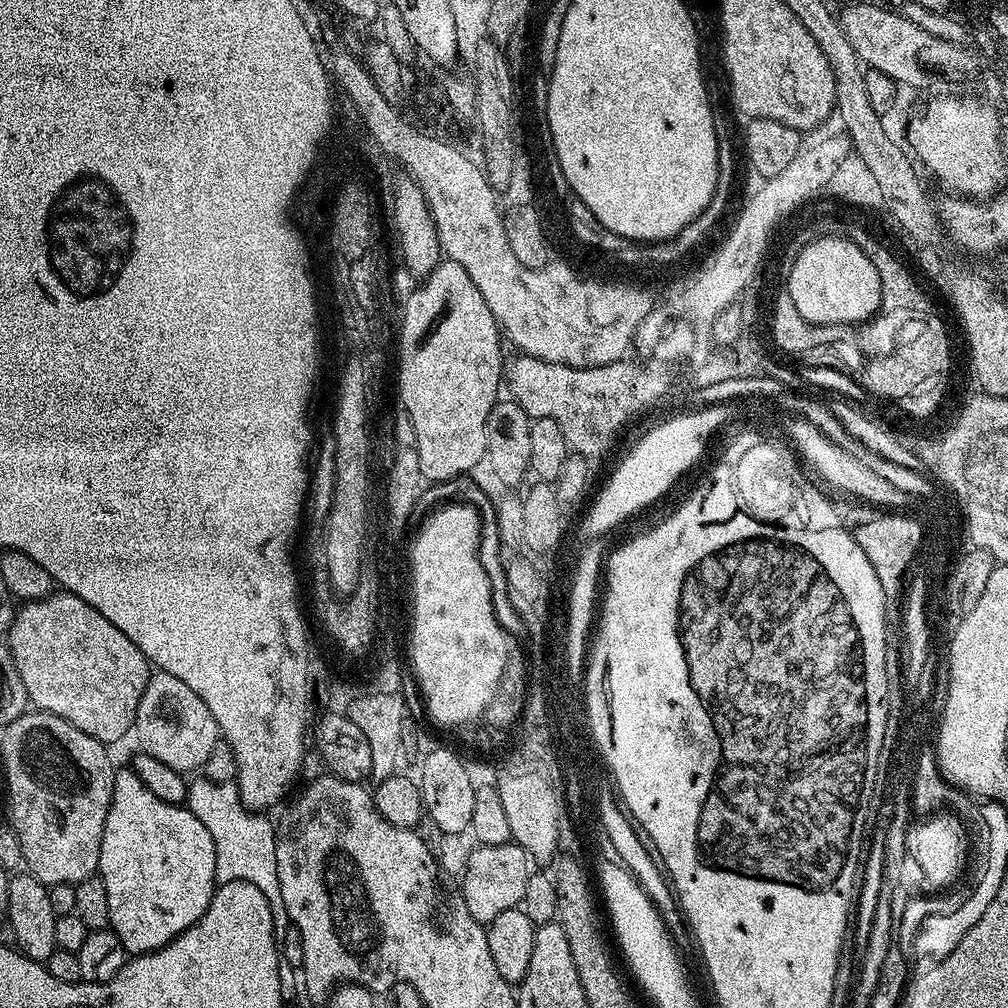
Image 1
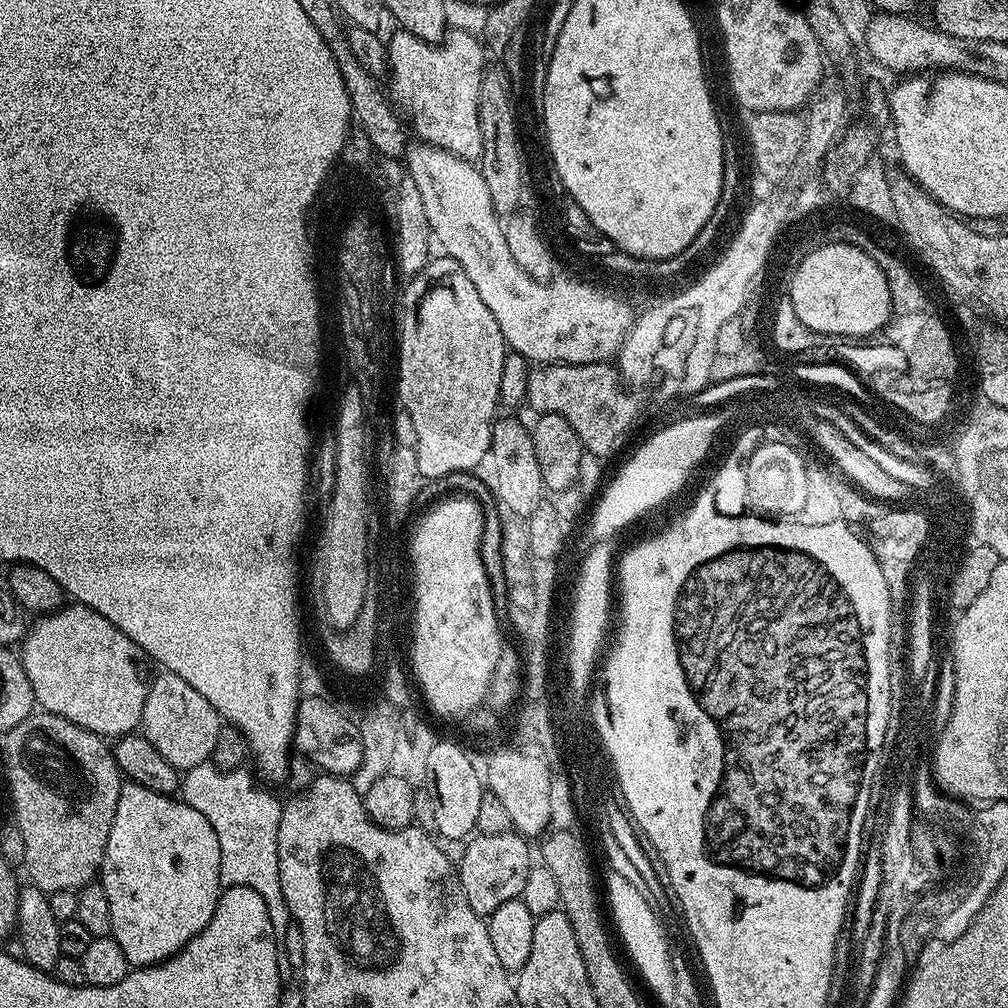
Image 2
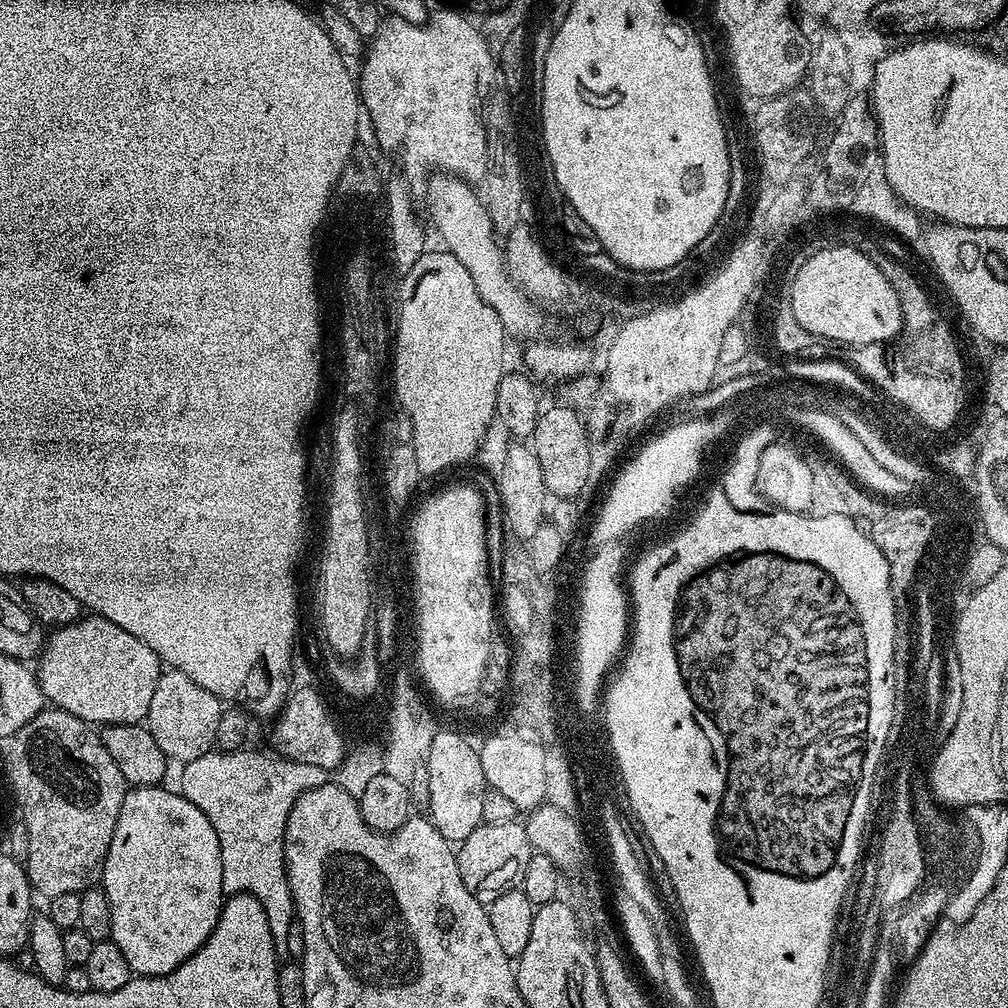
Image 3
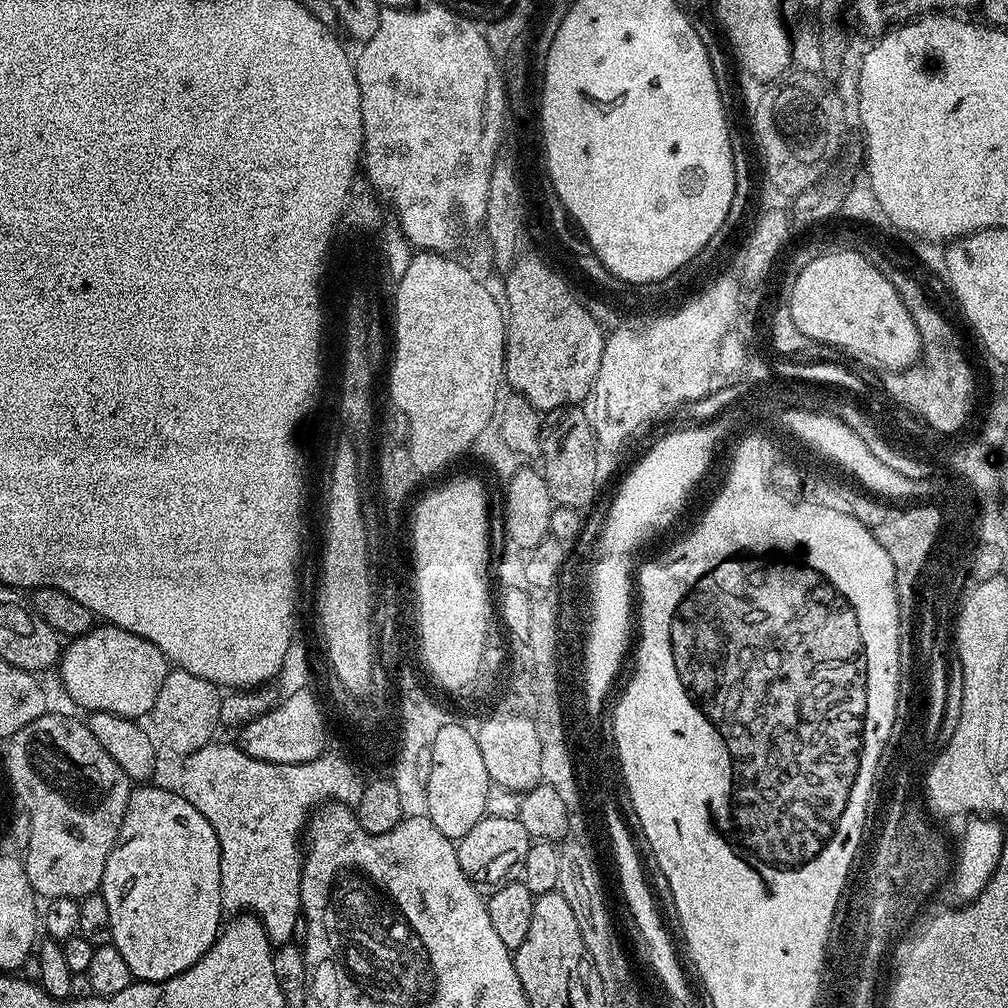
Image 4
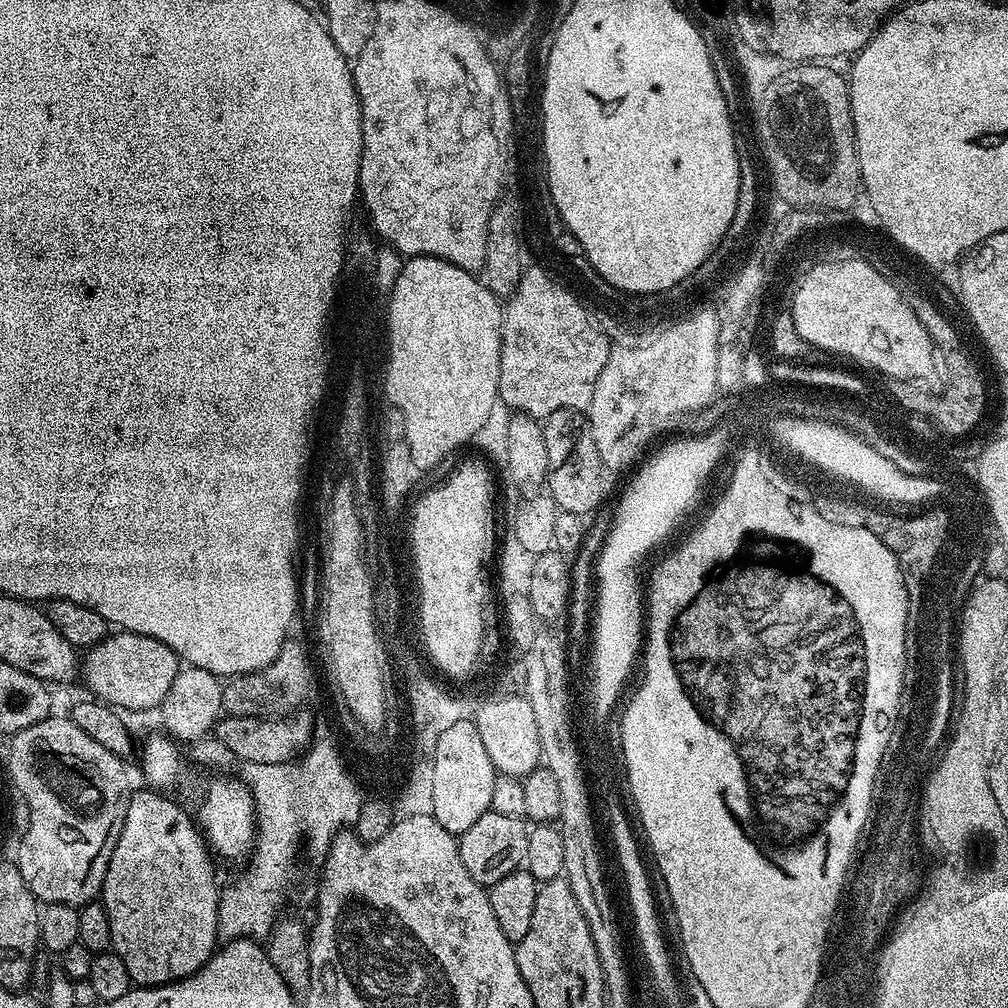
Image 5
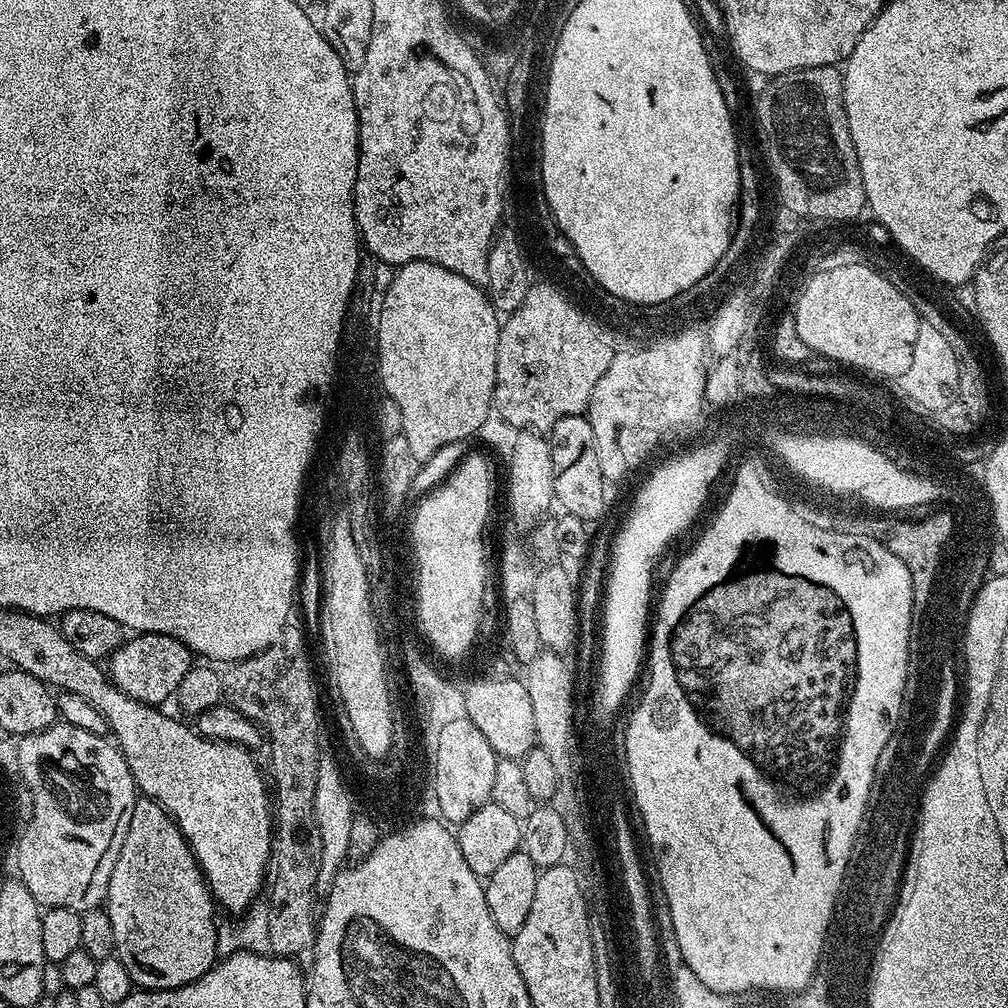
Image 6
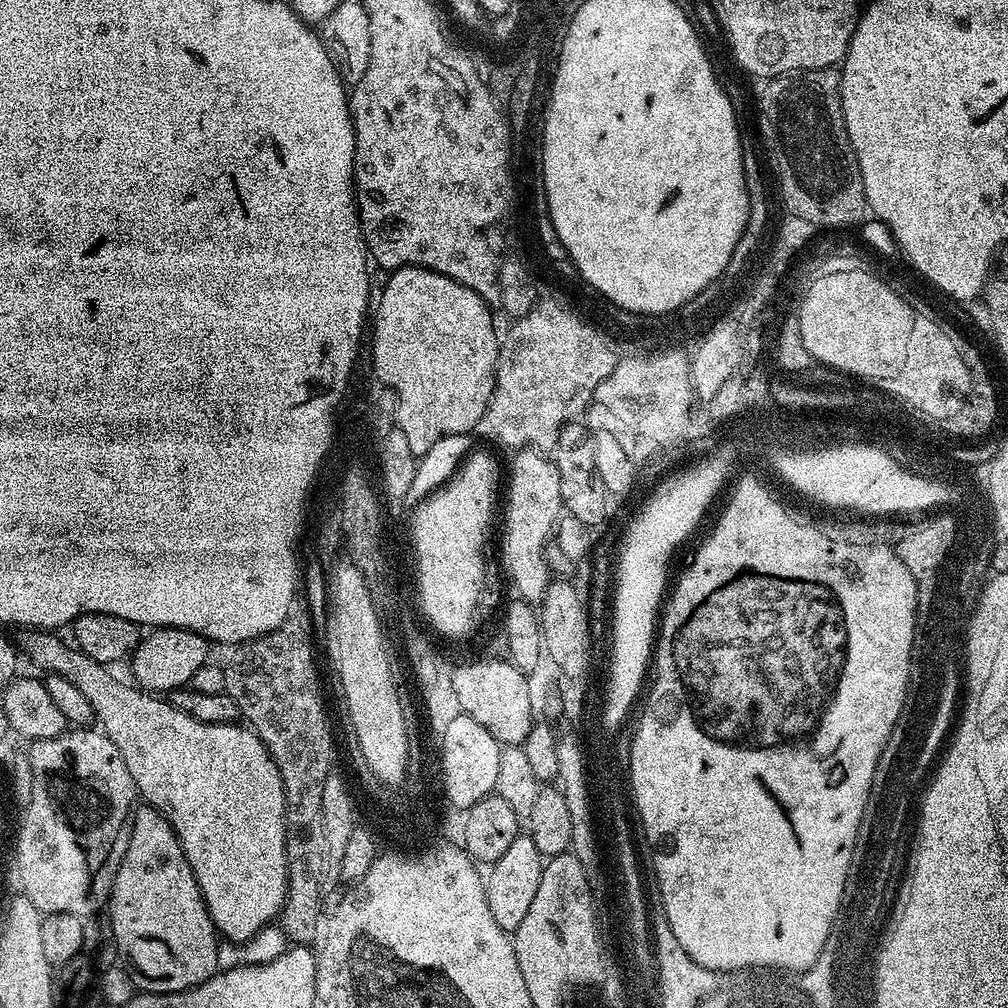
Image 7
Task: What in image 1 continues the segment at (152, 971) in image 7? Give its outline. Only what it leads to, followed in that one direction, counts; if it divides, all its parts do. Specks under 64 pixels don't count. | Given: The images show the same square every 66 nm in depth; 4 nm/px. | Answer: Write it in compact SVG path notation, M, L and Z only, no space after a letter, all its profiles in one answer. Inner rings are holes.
M131 770L117 771L114 778L114 790L110 798L110 810L106 814L106 826L102 834L102 850L100 851L100 867L98 869L98 880L102 885L106 894L106 902L108 903L108 922L111 931L115 932L116 937L122 942L125 953L143 954L153 952L162 946L166 946L175 936L181 936L190 926L194 926L202 918L202 914L206 914L206 910L212 901L212 895L216 893L216 855L214 854L213 839L209 836L209 831L202 826L202 822L198 822L198 818L194 818L194 814L187 806L179 806L166 804L160 798L154 798L154 794L150 794L150 790L146 790L136 773Z

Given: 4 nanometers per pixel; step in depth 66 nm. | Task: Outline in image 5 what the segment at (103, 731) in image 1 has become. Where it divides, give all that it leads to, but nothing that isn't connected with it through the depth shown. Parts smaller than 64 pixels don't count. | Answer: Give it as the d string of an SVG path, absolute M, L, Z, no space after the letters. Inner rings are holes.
M123 630L113 631L105 636L102 642L98 642L94 647L87 649L82 656L82 680L88 683L88 688L95 699L111 704L117 710L129 708L132 712L148 712L159 709L164 703L166 693L170 691L170 685L174 678L180 673L182 661L166 642L158 642L158 638L150 638L142 634L125 632Z

